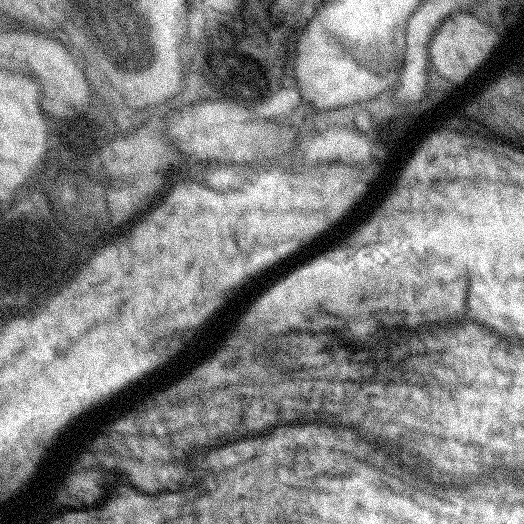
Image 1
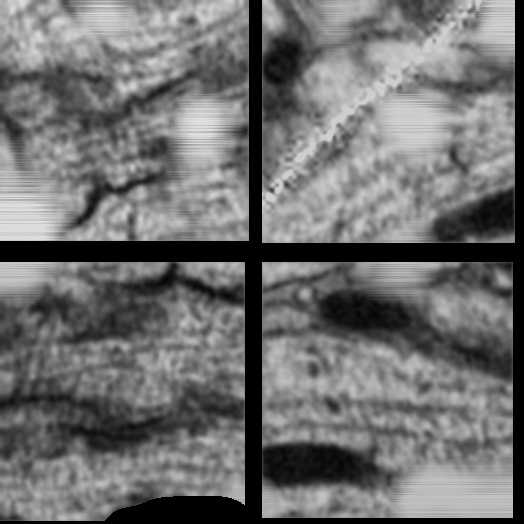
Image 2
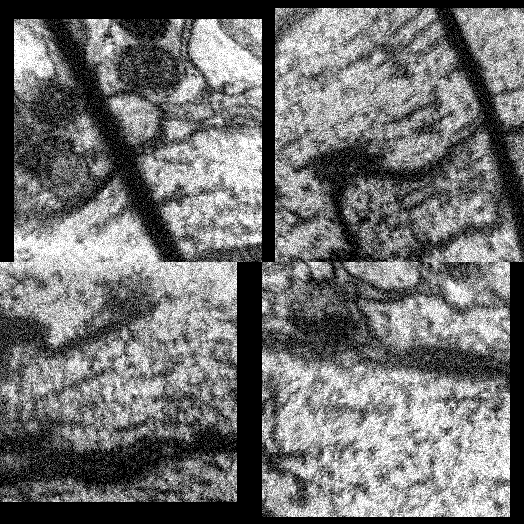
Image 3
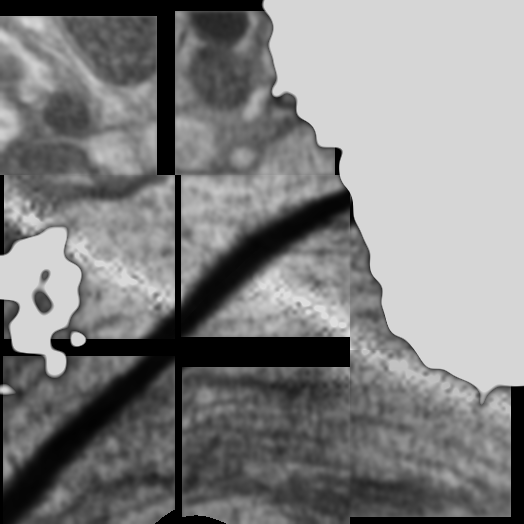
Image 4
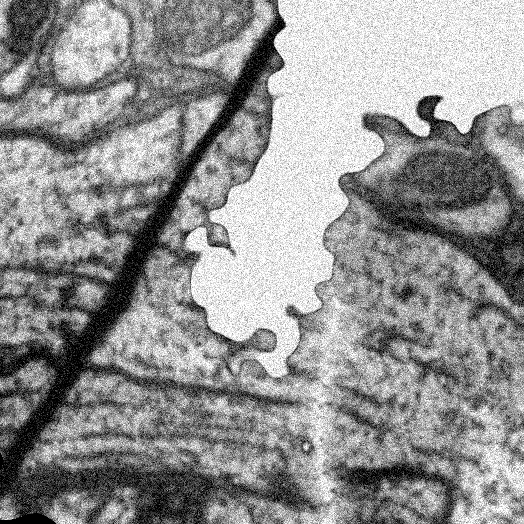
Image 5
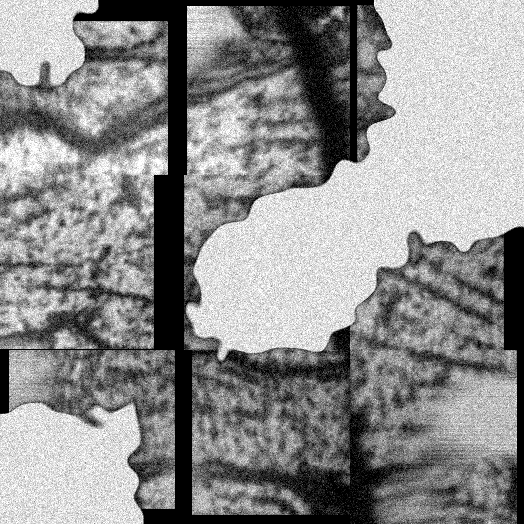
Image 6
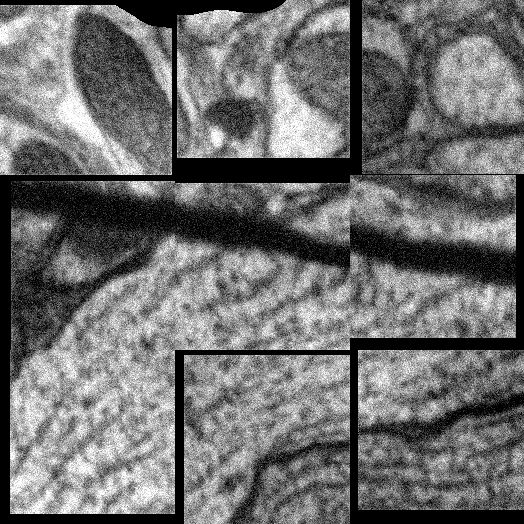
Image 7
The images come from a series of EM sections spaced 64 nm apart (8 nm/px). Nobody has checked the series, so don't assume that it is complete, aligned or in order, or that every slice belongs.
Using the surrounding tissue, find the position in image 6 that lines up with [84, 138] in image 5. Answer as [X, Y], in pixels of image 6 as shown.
[103, 122]

